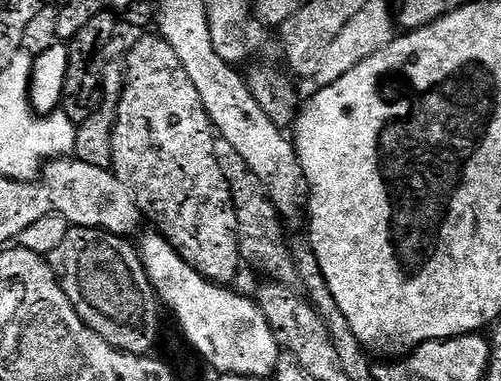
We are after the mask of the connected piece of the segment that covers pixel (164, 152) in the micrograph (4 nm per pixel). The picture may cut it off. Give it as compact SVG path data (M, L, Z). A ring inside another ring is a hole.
M150 32L146 38L139 39L134 46L132 43L125 55L125 90L119 100L117 123L113 129L113 139L111 140L111 152L113 153L112 172L133 194L142 215L148 221L150 218L157 225L154 227L179 251L184 262L191 264L194 270L198 270L204 278L208 278L211 282L229 284L229 281L236 276L237 269L242 268L243 261L240 254L239 240L237 239L235 204L232 203L231 188L228 187L222 169L219 168L219 160L215 156L214 139L213 122L203 108L203 100L199 96L199 92L195 92L195 84L191 84L191 76L187 76L187 72L183 72L183 64L179 60L179 56L175 56L175 48L171 48L171 44L167 44L153 32Z

